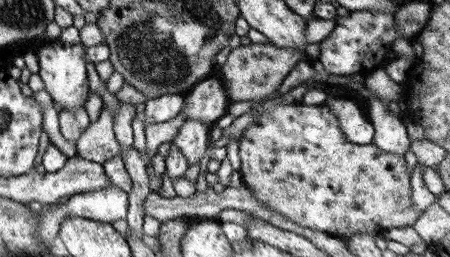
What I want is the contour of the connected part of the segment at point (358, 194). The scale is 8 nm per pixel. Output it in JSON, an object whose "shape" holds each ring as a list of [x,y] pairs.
{"shape":[[[244,42],[239,47],[231,50],[230,53],[228,54],[227,60],[225,61],[225,64],[222,64],[219,67],[219,71],[217,74],[223,83],[225,92],[228,94],[228,99],[229,99],[230,104],[232,104],[234,102],[245,102],[245,100],[253,100],[253,102],[257,102],[257,104],[259,104],[258,107],[255,107],[256,108],[255,122],[253,122],[253,124],[250,124],[243,131],[243,134],[241,135],[241,138],[238,141],[238,143],[240,144],[239,145],[239,156],[241,159],[241,168],[239,168],[238,172],[240,173],[240,176],[242,178],[242,182],[247,187],[250,188],[250,191],[254,194],[254,197],[257,198],[258,201],[261,201],[263,206],[265,206],[267,208],[271,208],[273,210],[276,210],[277,213],[282,214],[285,218],[288,218],[289,220],[292,220],[293,222],[296,222],[299,226],[302,226],[303,228],[321,231],[321,232],[330,234],[333,237],[342,238],[342,239],[347,240],[348,238],[351,238],[354,235],[357,235],[358,233],[359,234],[366,233],[366,232],[371,233],[374,230],[376,232],[376,234],[381,235],[386,228],[405,228],[405,227],[413,226],[413,223],[418,218],[418,214],[416,212],[415,205],[413,204],[413,201],[411,200],[412,189],[410,186],[410,172],[407,171],[406,159],[404,158],[403,155],[398,155],[397,153],[388,153],[387,151],[381,150],[381,148],[379,148],[378,146],[375,146],[375,144],[373,144],[373,143],[353,144],[352,142],[347,141],[345,138],[344,132],[341,130],[337,115],[335,114],[335,111],[331,108],[331,106],[329,106],[329,104],[327,104],[327,102],[321,103],[318,105],[313,105],[313,106],[303,104],[301,102],[299,102],[297,104],[286,104],[285,99],[283,99],[283,96],[285,96],[285,94],[277,97],[277,94],[279,94],[279,91],[277,91],[277,90],[279,90],[279,86],[281,86],[281,82],[283,82],[283,80],[286,80],[286,78],[289,76],[289,74],[291,74],[292,70],[294,69],[294,66],[297,65],[302,58],[303,58],[302,52],[298,51],[296,48],[283,48],[283,47],[273,45],[271,42],[268,42],[267,44],[253,44],[253,43]]]}

